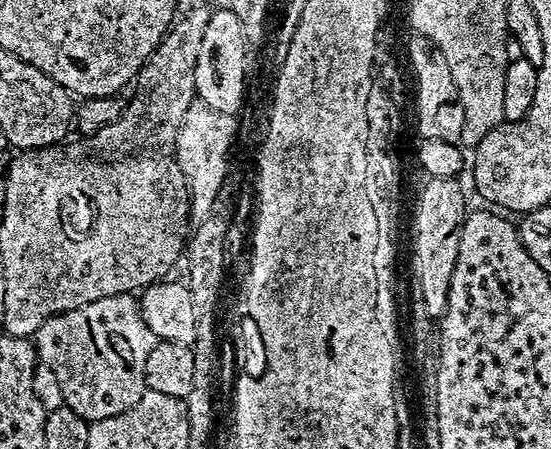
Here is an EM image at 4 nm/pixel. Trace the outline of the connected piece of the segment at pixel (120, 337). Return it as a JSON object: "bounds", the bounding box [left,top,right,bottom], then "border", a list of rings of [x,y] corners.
{"bounds":[40,292,159,421],"border":[[[123,292],[61,312],[43,322],[40,335],[45,336],[46,342],[57,348],[58,354],[85,379],[89,387],[89,404],[98,421],[123,414],[135,406],[147,391],[147,358],[151,358],[151,350],[159,337],[149,329],[136,295]]]}

